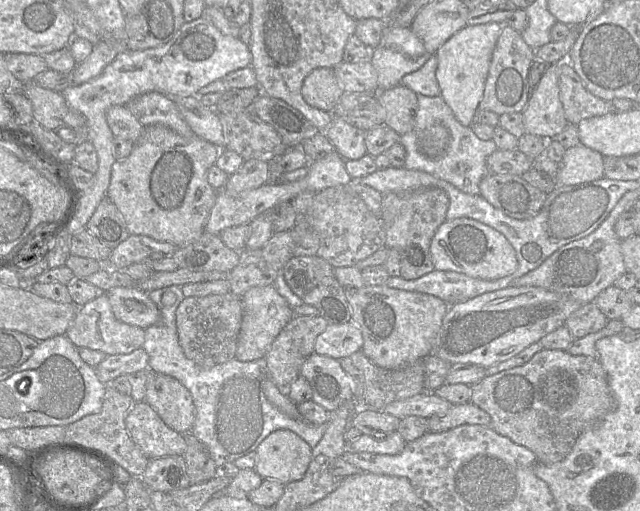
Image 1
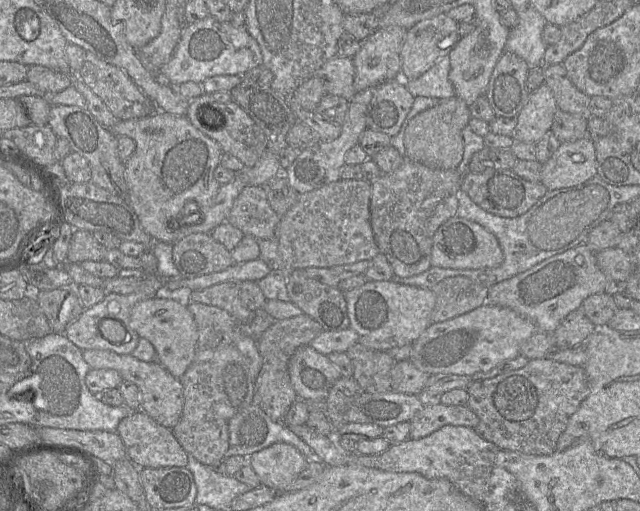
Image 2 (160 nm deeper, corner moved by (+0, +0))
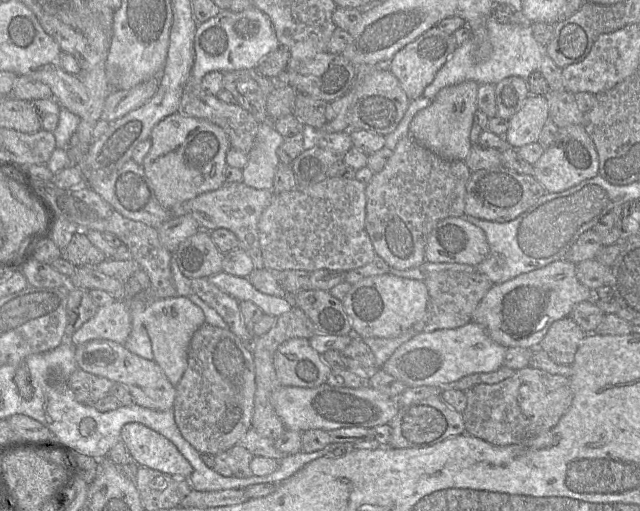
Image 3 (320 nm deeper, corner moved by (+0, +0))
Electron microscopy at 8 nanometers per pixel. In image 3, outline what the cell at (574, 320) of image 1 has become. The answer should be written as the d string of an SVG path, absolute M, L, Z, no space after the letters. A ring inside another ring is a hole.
M565 317L551 324L538 348L545 351L553 362L571 365L585 335L571 317Z

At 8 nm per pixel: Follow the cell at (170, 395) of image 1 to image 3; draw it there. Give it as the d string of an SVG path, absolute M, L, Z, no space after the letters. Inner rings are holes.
M93 339L75 348L78 368L93 375L125 385L133 397L133 403L155 411L166 411L174 406L176 387L166 377L154 360L142 358L107 339Z

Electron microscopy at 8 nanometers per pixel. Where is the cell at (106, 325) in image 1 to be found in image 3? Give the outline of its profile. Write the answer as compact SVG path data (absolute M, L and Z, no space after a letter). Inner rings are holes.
M126 299L98 307L96 314L72 335L77 347L93 339L107 339L124 345L131 332L131 314Z

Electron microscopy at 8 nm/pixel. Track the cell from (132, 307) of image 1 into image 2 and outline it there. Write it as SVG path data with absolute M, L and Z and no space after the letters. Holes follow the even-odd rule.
M157 297L140 301L131 309L130 327L153 345L157 361L173 377L179 379L185 373L194 359L198 341L197 325L187 306Z

